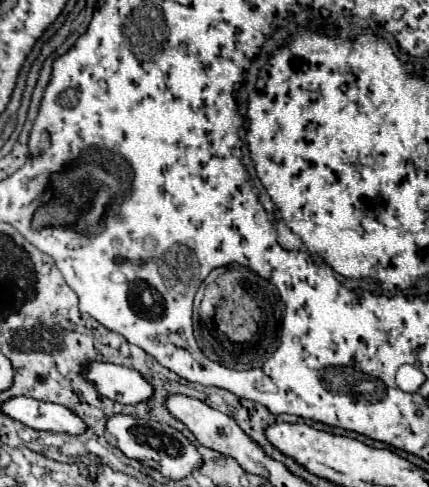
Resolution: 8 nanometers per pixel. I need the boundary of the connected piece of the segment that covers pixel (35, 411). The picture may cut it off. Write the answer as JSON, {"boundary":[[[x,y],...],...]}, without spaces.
{"boundary":[[[12,397],[2,405],[4,413],[32,429],[80,435],[88,425],[68,407],[56,403],[44,403],[28,397]]]}

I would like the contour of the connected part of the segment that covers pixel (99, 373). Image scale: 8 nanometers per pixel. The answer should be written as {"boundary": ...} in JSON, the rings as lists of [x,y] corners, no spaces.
{"boundary":[[[88,363],[84,367],[84,377],[96,385],[100,395],[118,403],[140,403],[148,401],[154,387],[136,369],[112,365],[112,363]]]}

